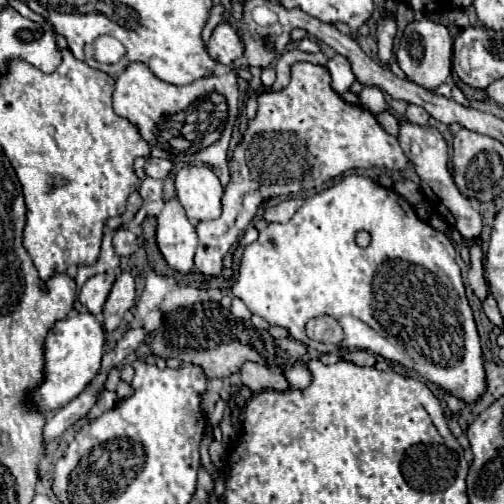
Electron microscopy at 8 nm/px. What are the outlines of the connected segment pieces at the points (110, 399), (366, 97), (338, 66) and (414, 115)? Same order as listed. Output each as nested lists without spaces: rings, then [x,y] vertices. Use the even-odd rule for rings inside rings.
[[[105,390],[101,397],[98,399],[96,404],[93,407],[93,410],[87,414],[87,420],[91,422],[93,418],[97,418],[97,416],[101,416],[105,410],[109,410],[115,406],[118,402],[118,397],[115,392],[111,392]]]
[[[365,86],[359,94],[359,100],[361,100],[361,106],[373,110],[373,114],[385,110],[385,100],[383,100],[383,92],[379,88],[369,88]]]
[[[335,56],[333,60],[329,60],[327,62],[327,70],[331,72],[331,76],[333,76],[333,88],[335,88],[335,92],[345,92],[345,90],[349,90],[349,86],[353,84],[353,72],[351,72],[351,66],[349,66],[349,62],[343,58],[343,56]]]
[[[409,104],[407,106],[407,120],[411,120],[411,124],[419,124],[425,126],[429,120],[429,114],[425,108],[419,108],[417,104]]]

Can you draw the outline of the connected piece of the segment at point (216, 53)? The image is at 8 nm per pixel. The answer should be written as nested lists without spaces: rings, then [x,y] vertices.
[[[221,22],[211,34],[207,52],[215,62],[219,62],[223,66],[231,66],[243,54],[243,44],[237,36],[237,30],[231,24]]]

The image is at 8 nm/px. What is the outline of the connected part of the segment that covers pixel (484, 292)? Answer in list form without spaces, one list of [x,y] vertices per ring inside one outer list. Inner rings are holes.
[[[477,244],[471,246],[471,268],[469,268],[467,280],[469,280],[469,286],[475,292],[475,296],[483,302],[489,296],[489,288],[483,278],[483,254]]]

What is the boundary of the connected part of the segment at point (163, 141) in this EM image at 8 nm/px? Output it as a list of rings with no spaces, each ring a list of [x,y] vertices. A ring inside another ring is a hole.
[[[135,62],[115,82],[113,110],[119,116],[131,120],[139,128],[141,136],[151,146],[151,156],[171,160],[173,164],[207,164],[213,168],[221,184],[227,186],[229,184],[227,150],[229,150],[229,140],[231,140],[237,114],[239,114],[237,100],[239,100],[239,88],[237,88],[237,78],[233,72],[227,72],[223,76],[203,76],[191,84],[173,86],[159,80],[145,64]]]

